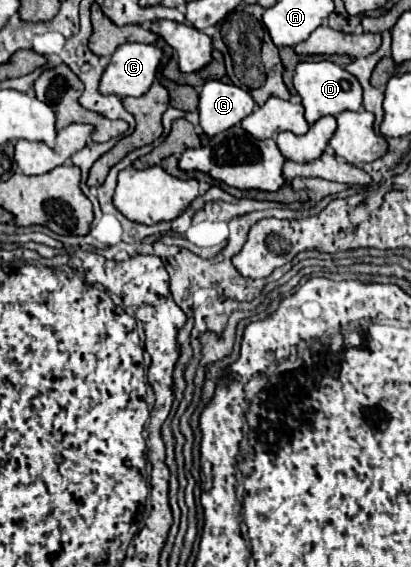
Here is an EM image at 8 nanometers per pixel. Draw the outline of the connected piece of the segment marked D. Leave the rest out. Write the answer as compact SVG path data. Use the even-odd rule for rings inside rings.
M304 61L296 65L294 89L302 97L306 121L312 125L324 115L340 115L342 111L358 111L362 107L362 87L354 75L330 61Z

